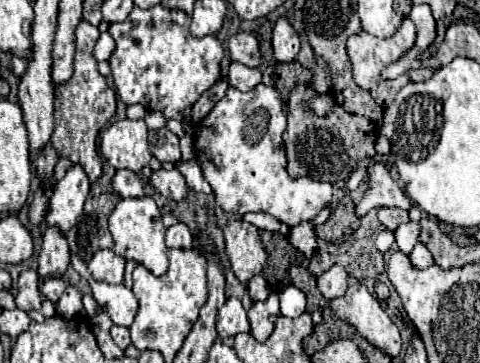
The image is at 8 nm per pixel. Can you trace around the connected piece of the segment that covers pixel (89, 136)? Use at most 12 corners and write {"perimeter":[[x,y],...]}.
{"perimeter":[[76,27],[74,73],[56,85],[48,147],[102,177],[98,131],[116,95],[96,71],[98,27]]}

